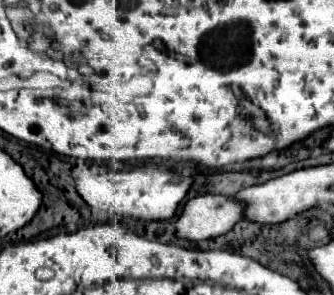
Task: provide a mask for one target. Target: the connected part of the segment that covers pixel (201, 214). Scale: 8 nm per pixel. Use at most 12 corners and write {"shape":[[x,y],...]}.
{"shape":[[197,196],[175,222],[177,238],[217,238],[243,208],[227,196]]}

